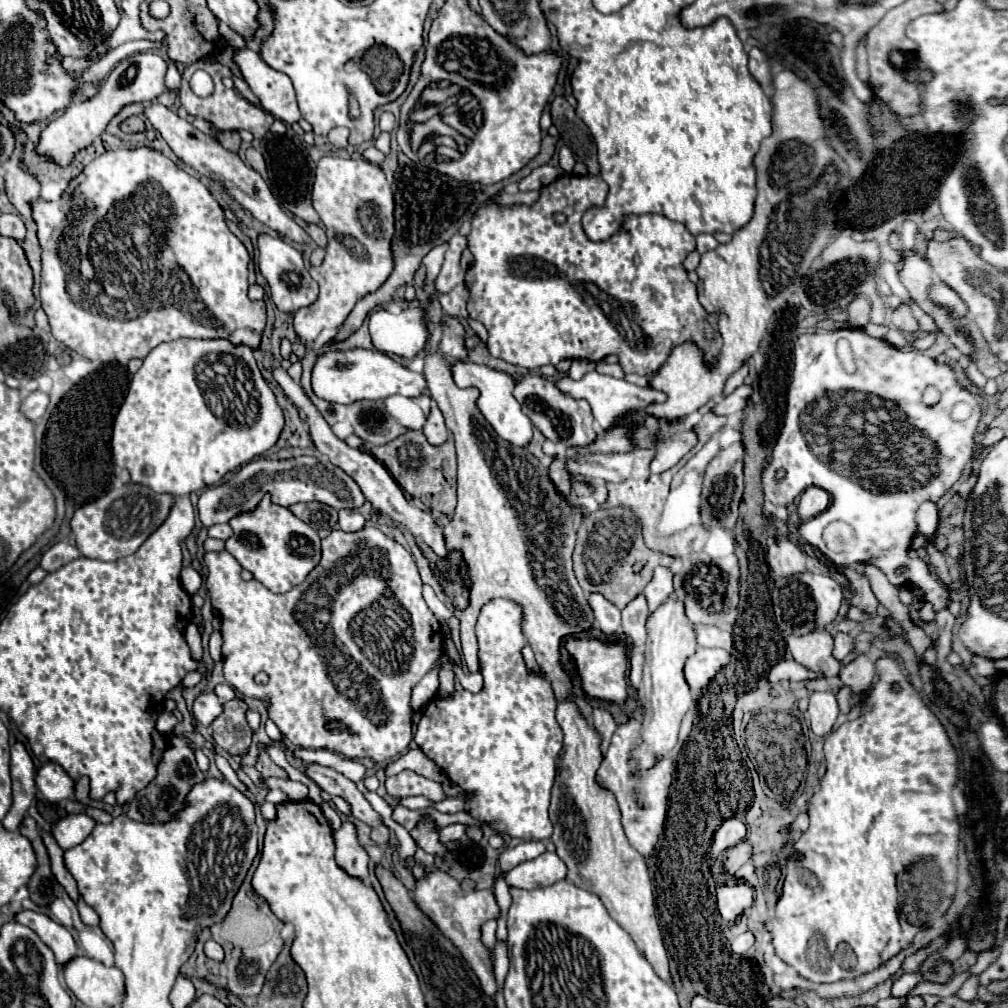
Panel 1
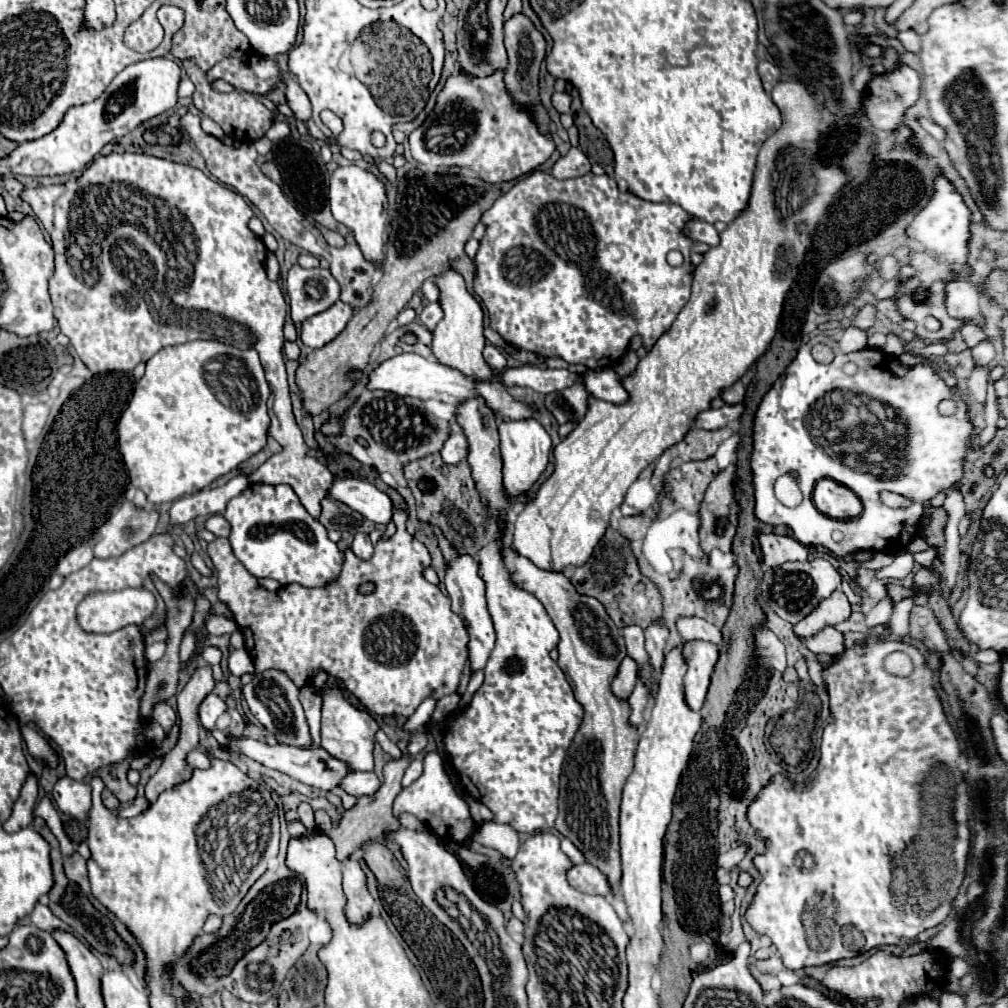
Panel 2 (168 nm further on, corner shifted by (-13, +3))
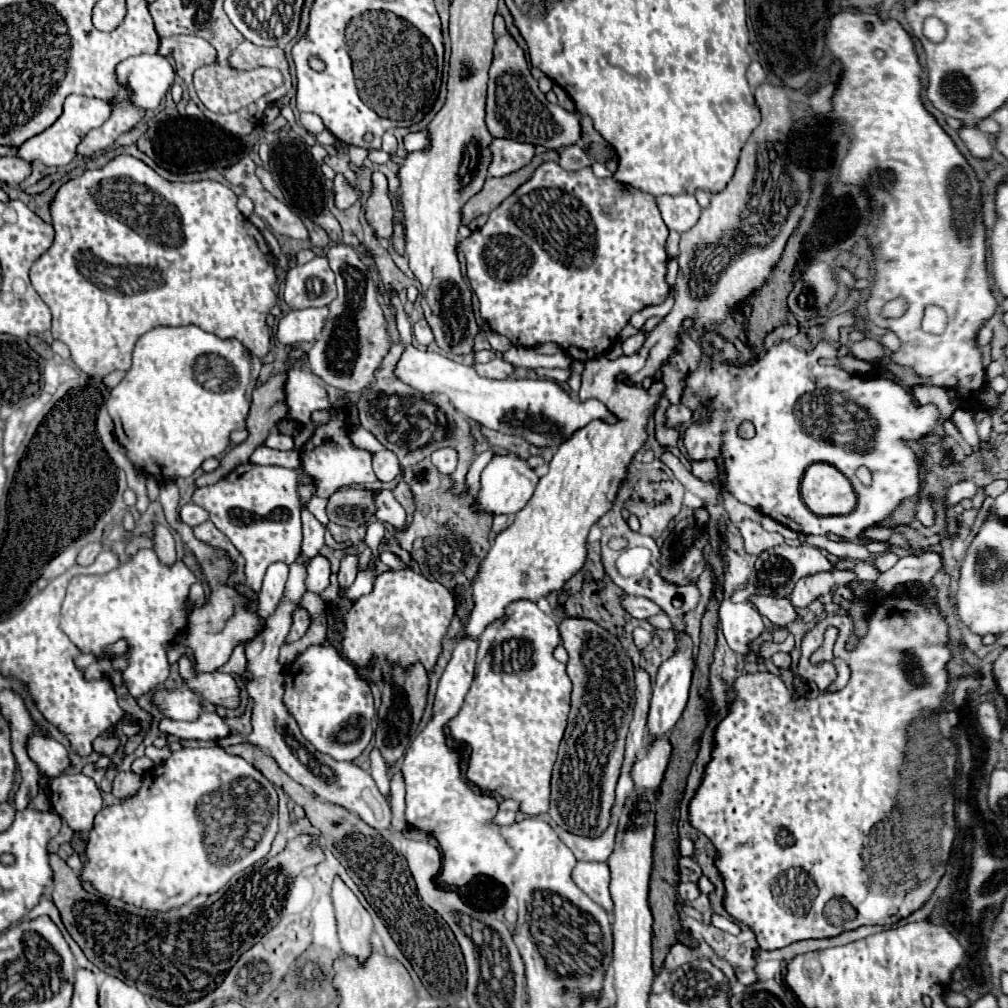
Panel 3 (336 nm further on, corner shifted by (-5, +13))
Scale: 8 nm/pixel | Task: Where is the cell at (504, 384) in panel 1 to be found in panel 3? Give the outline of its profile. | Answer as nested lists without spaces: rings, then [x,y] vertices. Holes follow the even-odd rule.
[[[517,454],[495,456],[487,464],[487,468],[481,472],[481,488],[475,492],[475,512],[479,512],[479,514],[485,512],[489,516],[495,516],[495,514],[515,514],[531,498],[537,482],[539,482],[539,476]]]

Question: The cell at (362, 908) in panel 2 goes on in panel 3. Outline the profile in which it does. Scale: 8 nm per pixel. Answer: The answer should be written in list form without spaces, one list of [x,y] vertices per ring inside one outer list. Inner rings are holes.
[[[339,878],[333,882],[333,904],[341,948],[347,956],[353,956],[363,964],[373,952],[373,920],[369,912],[359,904],[357,896]]]

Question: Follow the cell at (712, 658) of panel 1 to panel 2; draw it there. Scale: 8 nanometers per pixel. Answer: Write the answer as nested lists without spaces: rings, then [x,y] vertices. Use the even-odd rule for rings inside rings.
[[[693,640],[685,646],[685,656],[689,662],[689,670],[685,674],[685,700],[693,710],[699,710],[705,702],[719,652],[721,648],[717,644],[701,640]]]

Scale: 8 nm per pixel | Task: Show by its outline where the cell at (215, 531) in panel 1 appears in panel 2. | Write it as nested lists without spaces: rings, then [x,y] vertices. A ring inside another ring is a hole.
[[[221,514],[211,516],[211,518],[205,522],[205,528],[211,530],[215,536],[223,536],[223,538],[227,538],[227,536],[231,534],[231,524],[229,524]]]

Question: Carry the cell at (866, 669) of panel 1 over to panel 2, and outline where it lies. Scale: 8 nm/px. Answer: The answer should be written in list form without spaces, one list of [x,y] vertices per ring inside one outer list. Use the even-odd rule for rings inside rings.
[[[889,598],[881,600],[881,602],[877,604],[877,608],[873,608],[873,610],[867,614],[867,626],[873,628],[873,626],[877,626],[877,624],[889,624],[892,615],[891,610],[893,610],[893,608],[894,604],[891,604]]]

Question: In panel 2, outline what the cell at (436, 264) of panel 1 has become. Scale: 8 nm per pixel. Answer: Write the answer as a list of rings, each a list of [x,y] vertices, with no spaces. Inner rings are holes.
[[[431,278],[423,282],[423,286],[421,286],[421,292],[423,292],[423,298],[425,298],[427,302],[435,302],[435,300],[439,298],[439,288],[437,288],[435,280],[431,280]]]

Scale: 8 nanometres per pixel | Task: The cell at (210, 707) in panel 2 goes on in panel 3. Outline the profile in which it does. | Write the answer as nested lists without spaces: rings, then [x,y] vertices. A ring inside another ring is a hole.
[[[189,688],[157,690],[151,696],[151,704],[171,720],[195,720],[201,712],[201,698]]]

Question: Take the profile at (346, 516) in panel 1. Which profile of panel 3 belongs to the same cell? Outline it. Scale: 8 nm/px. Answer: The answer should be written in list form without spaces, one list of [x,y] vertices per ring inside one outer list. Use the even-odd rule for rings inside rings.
[[[345,554],[343,562],[341,562],[341,568],[339,568],[339,588],[341,590],[347,590],[355,582],[357,562],[359,562],[357,554]]]

